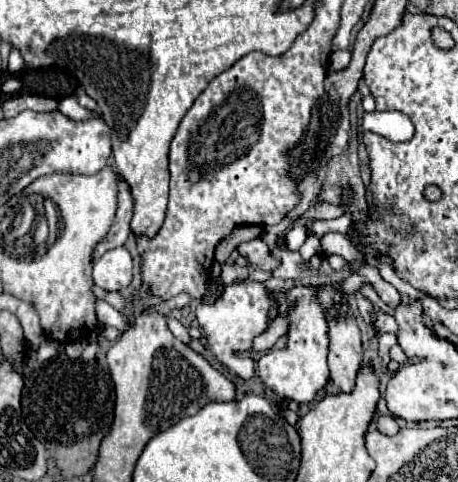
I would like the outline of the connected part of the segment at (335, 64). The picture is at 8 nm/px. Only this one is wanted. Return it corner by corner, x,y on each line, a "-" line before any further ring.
347,50
345,52
333,52
329,58
329,70
335,70
335,72
345,70
349,66
349,58
351,58
351,54

